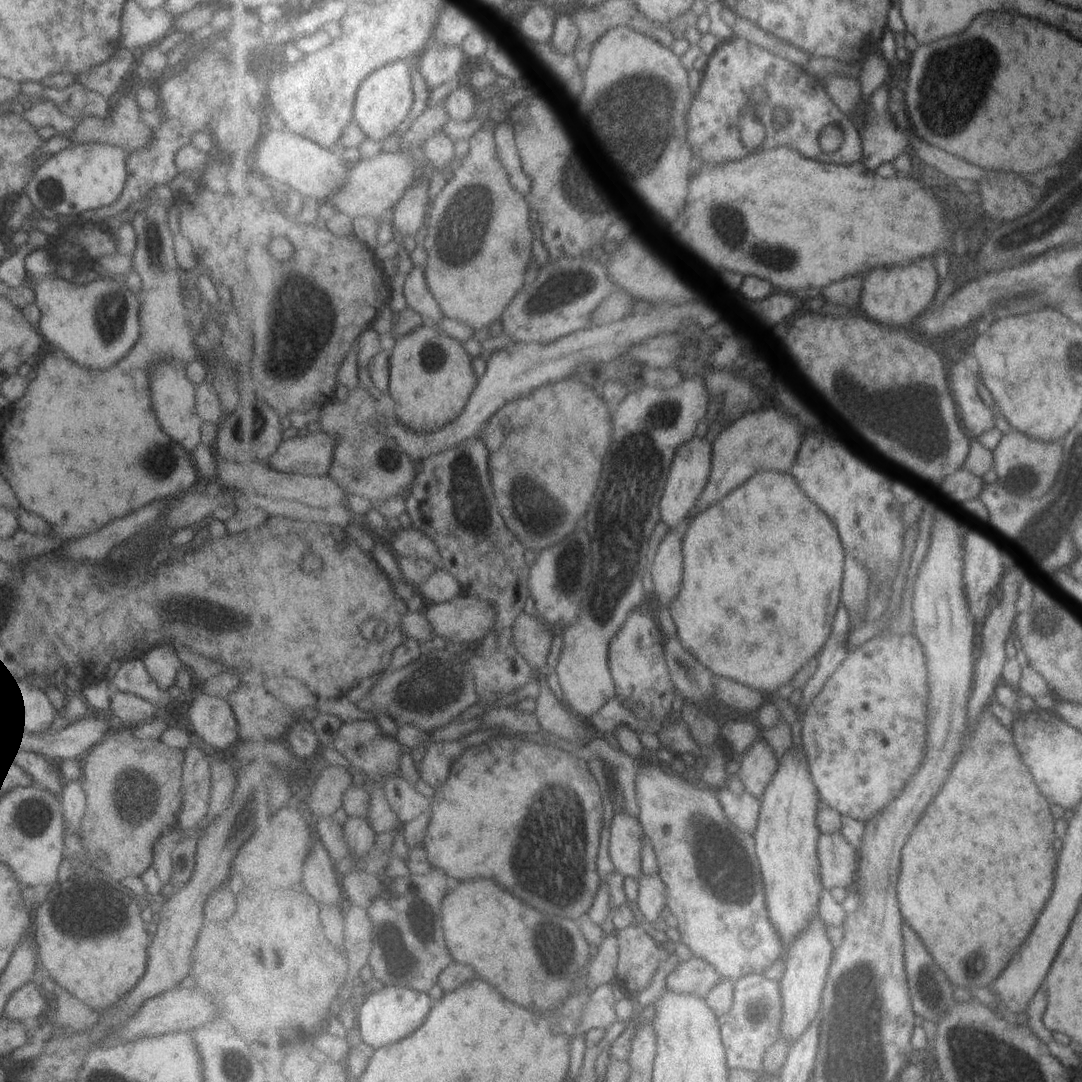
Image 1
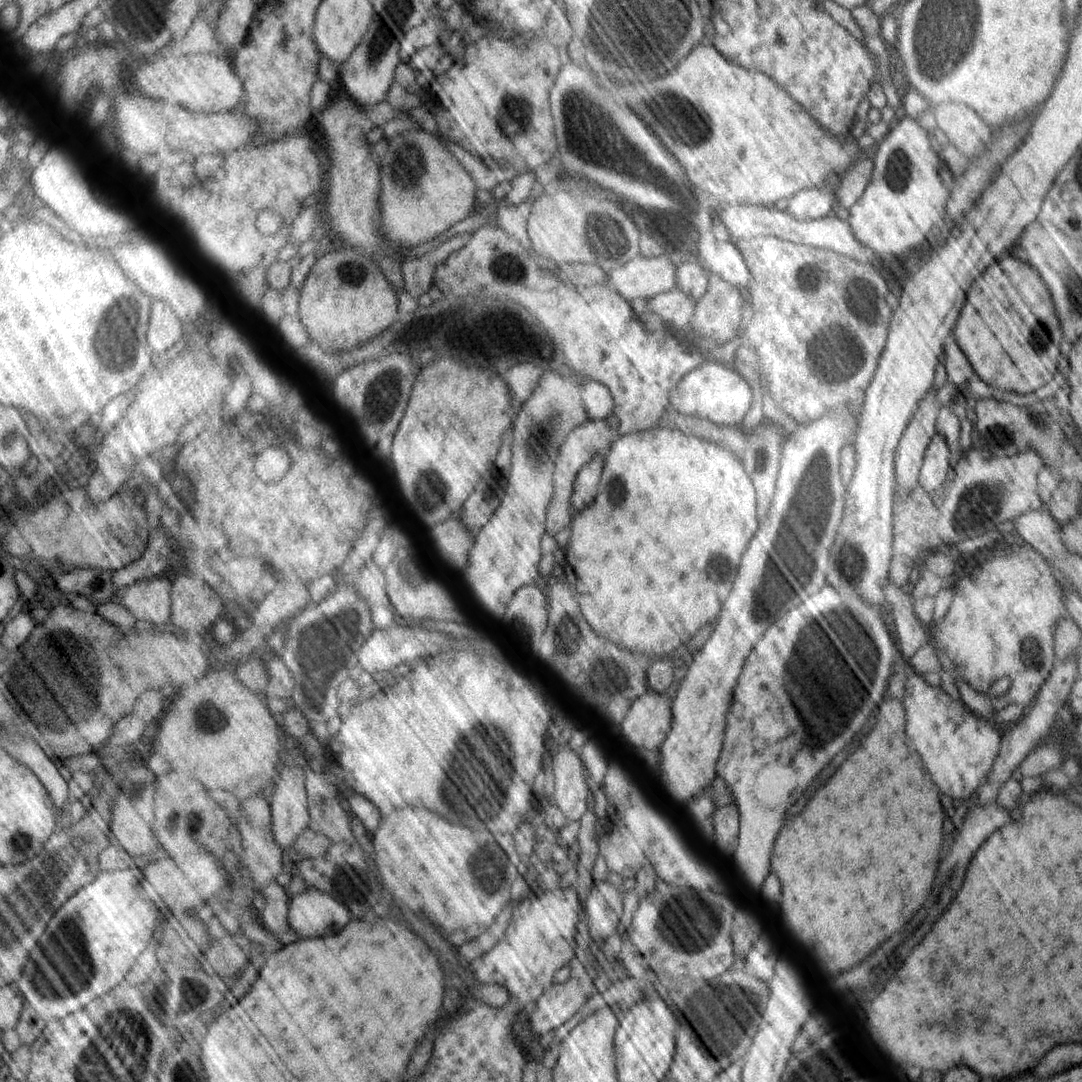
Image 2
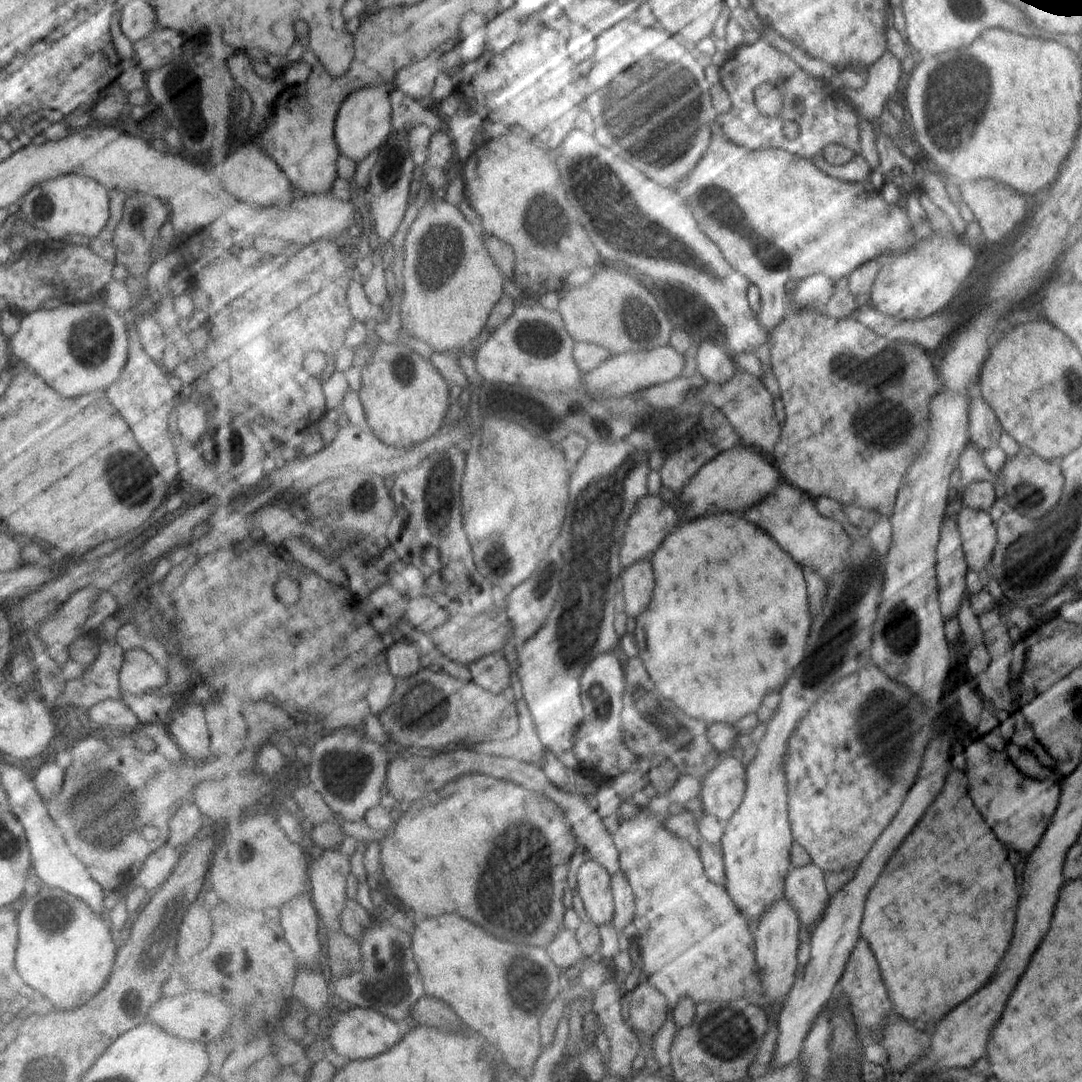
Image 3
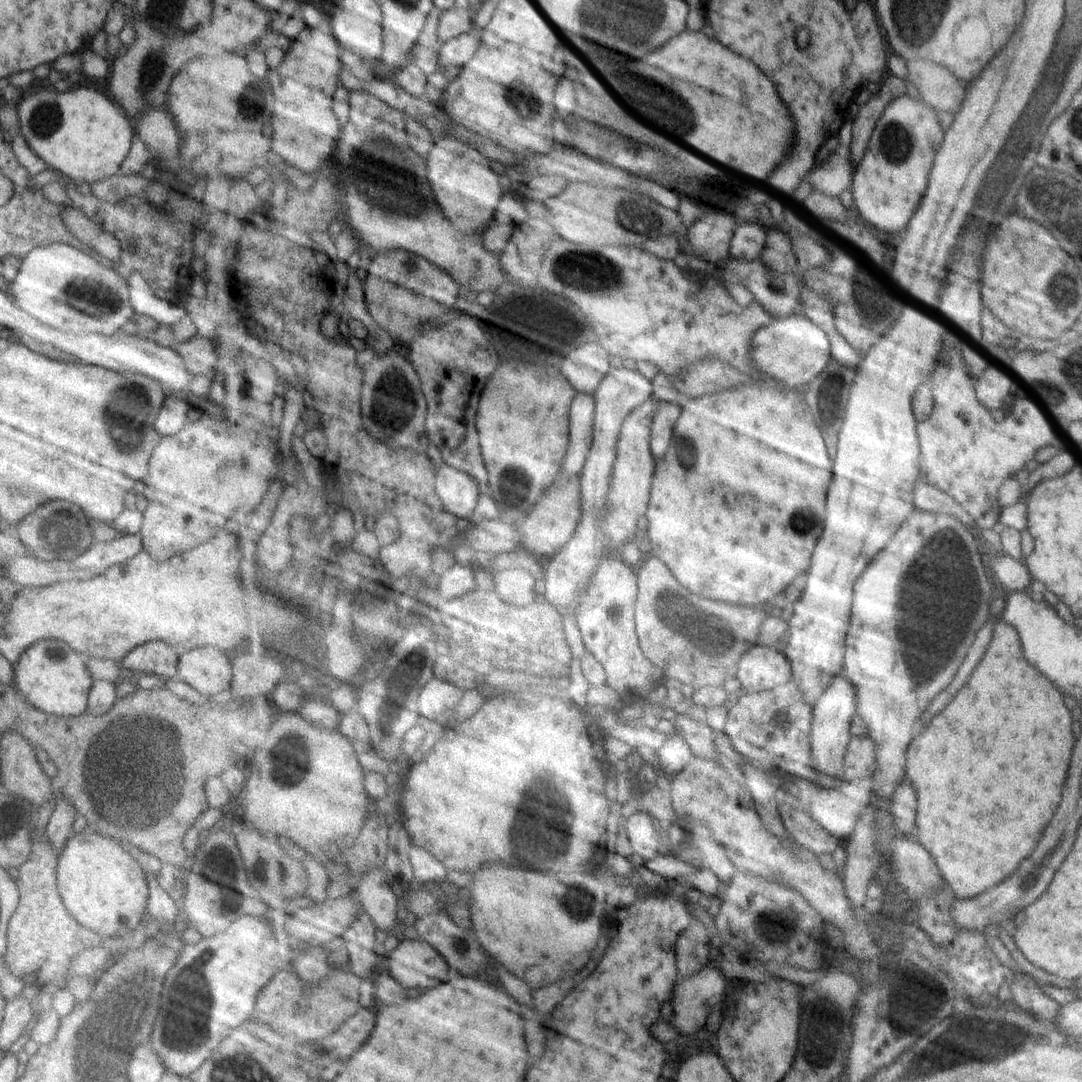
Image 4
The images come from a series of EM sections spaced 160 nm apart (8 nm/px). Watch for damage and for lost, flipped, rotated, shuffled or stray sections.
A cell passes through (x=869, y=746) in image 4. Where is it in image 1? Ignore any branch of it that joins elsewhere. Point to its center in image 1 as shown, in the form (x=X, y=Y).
(x=840, y=863)

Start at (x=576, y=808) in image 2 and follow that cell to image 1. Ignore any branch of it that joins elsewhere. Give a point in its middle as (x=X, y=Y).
(x=627, y=834)

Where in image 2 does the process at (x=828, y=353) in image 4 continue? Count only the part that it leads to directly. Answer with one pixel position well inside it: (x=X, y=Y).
(x=715, y=390)

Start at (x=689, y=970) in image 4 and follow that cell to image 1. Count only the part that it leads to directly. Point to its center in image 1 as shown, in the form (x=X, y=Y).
(x=697, y=977)

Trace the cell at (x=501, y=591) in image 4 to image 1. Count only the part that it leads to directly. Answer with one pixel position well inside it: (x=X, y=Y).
(x=533, y=639)

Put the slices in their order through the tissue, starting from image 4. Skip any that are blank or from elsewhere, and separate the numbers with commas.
4, 2, 3, 1

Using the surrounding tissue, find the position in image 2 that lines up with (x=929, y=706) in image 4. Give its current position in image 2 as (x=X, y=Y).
(x=812, y=774)

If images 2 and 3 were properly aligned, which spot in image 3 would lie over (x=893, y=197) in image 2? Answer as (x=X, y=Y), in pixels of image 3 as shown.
(x=915, y=265)

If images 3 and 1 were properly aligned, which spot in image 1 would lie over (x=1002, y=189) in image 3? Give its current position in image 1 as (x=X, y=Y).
(x=1000, y=168)

